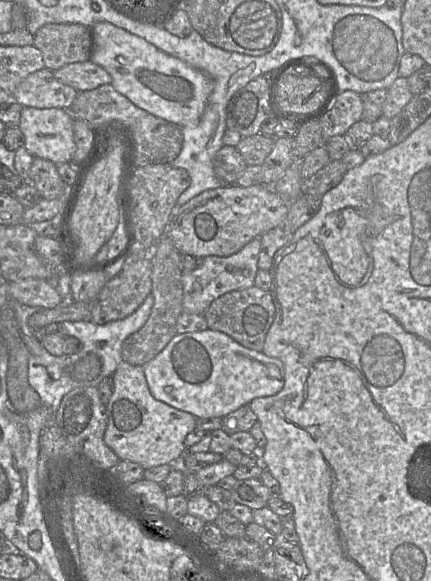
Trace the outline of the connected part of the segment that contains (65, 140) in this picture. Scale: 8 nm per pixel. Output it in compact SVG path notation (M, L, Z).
M23 107L18 127L25 138L23 147L34 158L49 160L54 164L71 163L76 152L76 144L74 141L73 116L69 110Z

